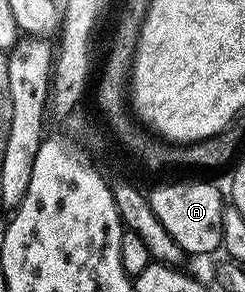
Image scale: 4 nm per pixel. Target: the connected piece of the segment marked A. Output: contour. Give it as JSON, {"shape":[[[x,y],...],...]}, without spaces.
{"shape":[[[166,183],[148,198],[164,229],[181,245],[187,256],[210,255],[222,244],[222,195],[210,183]]]}

